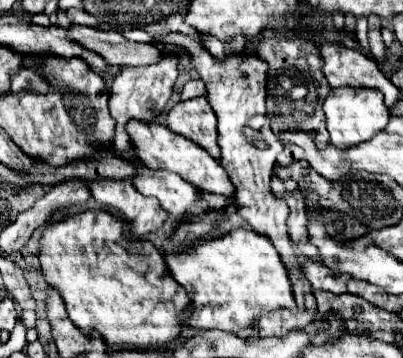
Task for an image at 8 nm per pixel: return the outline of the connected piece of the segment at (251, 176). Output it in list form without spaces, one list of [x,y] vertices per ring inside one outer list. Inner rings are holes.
[[[168,33],[166,37],[156,37],[156,41],[168,43],[168,45],[178,45],[184,47],[192,59],[194,69],[198,71],[200,79],[206,83],[206,93],[208,93],[208,103],[212,105],[216,117],[218,117],[218,145],[222,151],[220,157],[220,165],[226,169],[230,181],[236,187],[236,197],[234,201],[238,201],[238,209],[236,213],[240,217],[244,217],[254,231],[266,235],[272,245],[276,247],[278,255],[282,257],[288,273],[290,273],[290,281],[292,281],[292,289],[294,289],[294,297],[298,303],[300,311],[310,311],[310,321],[314,319],[314,311],[316,311],[316,299],[312,295],[312,285],[310,281],[306,281],[304,273],[302,273],[302,265],[294,253],[294,243],[288,235],[286,229],[286,219],[290,215],[290,209],[286,205],[284,199],[274,197],[272,189],[270,189],[270,175],[272,175],[272,165],[278,157],[278,153],[282,151],[278,139],[274,137],[274,133],[270,131],[270,127],[262,127],[262,129],[252,129],[246,123],[260,115],[266,115],[266,107],[264,107],[264,99],[266,99],[266,71],[268,65],[258,59],[256,55],[244,55],[244,57],[236,57],[232,55],[230,59],[226,59],[224,63],[218,63],[202,45],[202,41],[184,35],[184,33]],[[250,139],[262,139],[266,141],[266,149],[258,149],[256,145],[250,143]]]

